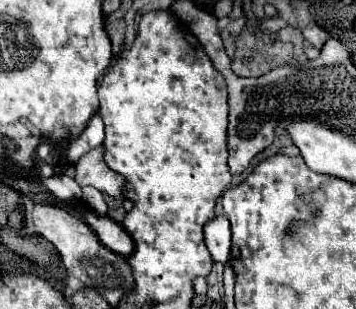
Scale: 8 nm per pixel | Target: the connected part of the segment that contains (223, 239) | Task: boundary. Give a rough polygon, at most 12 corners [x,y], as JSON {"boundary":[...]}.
{"boundary":[[218,216],[204,226],[214,262],[230,260],[230,222]]}

